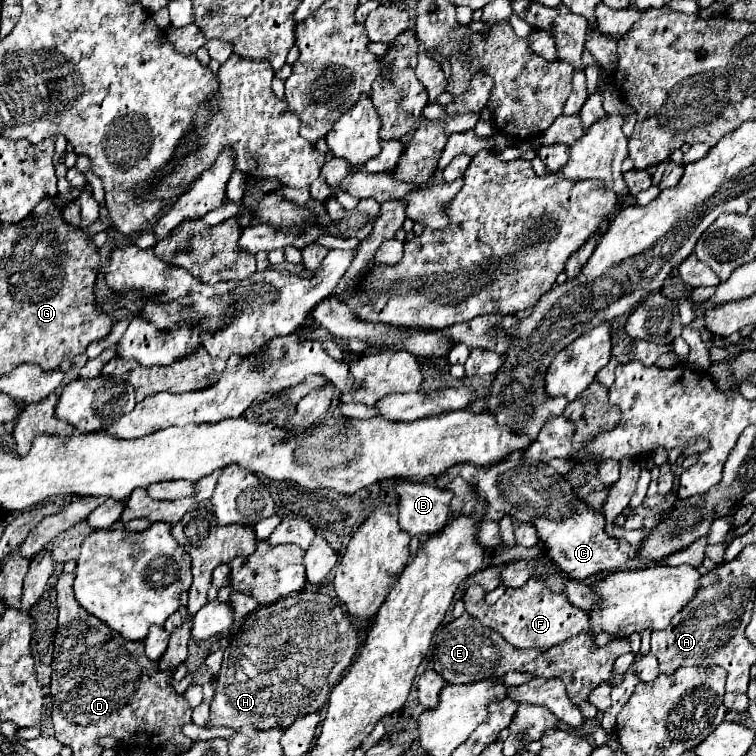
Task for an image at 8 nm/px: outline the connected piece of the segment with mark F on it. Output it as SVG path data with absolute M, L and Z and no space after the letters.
M531 577L519 589L509 587L505 595L499 597L499 601L493 605L485 603L485 595L487 591L481 585L471 585L463 595L467 613L471 613L471 617L481 621L485 627L499 631L503 637L507 633L505 639L519 649L531 649L535 645L539 645L541 649L549 649L581 631L591 633L587 611L571 605L565 593L553 593L543 579Z

